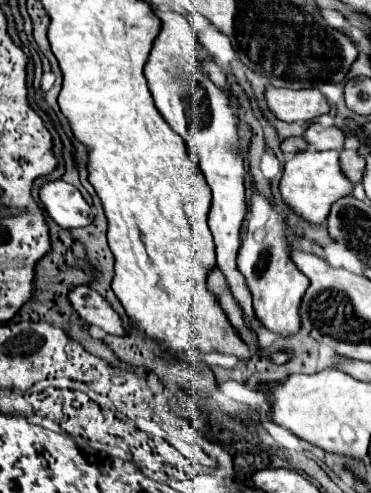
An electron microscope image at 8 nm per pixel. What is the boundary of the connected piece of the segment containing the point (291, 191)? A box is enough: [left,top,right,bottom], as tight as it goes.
[278,150,352,226]

